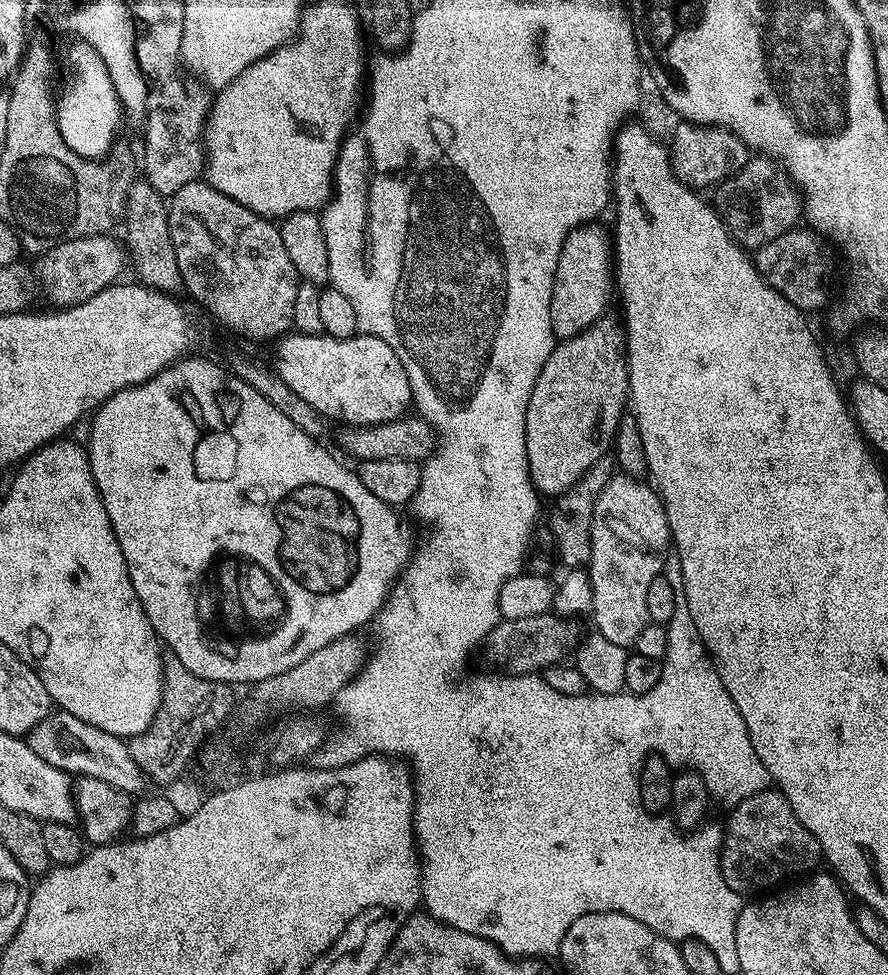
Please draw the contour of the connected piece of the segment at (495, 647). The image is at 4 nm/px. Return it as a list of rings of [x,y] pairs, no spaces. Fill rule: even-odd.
[[[556,614],[535,616],[534,618],[501,619],[492,627],[491,634],[482,645],[482,653],[493,664],[493,669],[504,674],[523,676],[536,674],[549,668],[551,664],[561,663],[572,643],[577,643],[576,632],[571,628],[567,619]]]

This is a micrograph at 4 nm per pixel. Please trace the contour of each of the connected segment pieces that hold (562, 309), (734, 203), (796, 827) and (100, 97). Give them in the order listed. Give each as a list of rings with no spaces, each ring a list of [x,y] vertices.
[[[599,223],[581,224],[566,238],[558,266],[554,270],[554,286],[550,294],[550,326],[553,337],[569,340],[605,315],[608,295],[614,292],[614,244],[599,228]]]
[[[756,154],[748,159],[746,166],[742,166],[738,174],[734,174],[715,189],[714,195],[715,207],[722,213],[722,219],[728,225],[728,235],[745,250],[755,250],[766,246],[766,242],[774,242],[778,234],[786,234],[802,220],[802,196],[797,185],[793,184],[777,161],[763,154]]]
[[[767,790],[756,793],[745,798],[728,814],[728,825],[722,828],[724,844],[720,848],[720,869],[730,890],[760,894],[763,888],[772,888],[791,876],[803,877],[816,870],[811,868],[822,864],[819,842],[806,826],[802,826],[802,822],[798,822],[783,792]]]
[[[76,42],[68,52],[68,68],[72,71],[72,77],[55,97],[58,130],[74,154],[83,160],[103,161],[113,151],[112,143],[116,140],[120,119],[125,119],[126,113],[120,106],[114,82],[110,82],[106,62],[98,58],[98,50],[83,42]]]

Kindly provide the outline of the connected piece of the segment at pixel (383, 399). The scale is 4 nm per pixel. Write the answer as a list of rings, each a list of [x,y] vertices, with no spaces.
[[[293,331],[291,334],[279,337],[274,347],[276,347],[276,364],[274,363],[276,376],[282,378],[282,382],[286,382],[286,386],[290,386],[290,390],[298,394],[302,402],[314,406],[314,410],[318,410],[321,416],[329,421],[341,420],[339,422],[341,425],[361,428],[367,424],[385,424],[391,420],[401,419],[409,411],[412,404],[410,378],[406,378],[406,370],[398,354],[394,354],[394,350],[390,350],[390,346],[382,342],[382,338],[357,334],[339,340],[323,334],[307,336]]]

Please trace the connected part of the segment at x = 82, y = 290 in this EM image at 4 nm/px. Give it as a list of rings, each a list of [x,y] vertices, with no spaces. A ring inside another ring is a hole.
[[[112,234],[80,237],[62,242],[39,257],[38,284],[39,287],[40,284],[44,287],[44,292],[52,303],[49,305],[57,309],[72,308],[76,304],[86,302],[86,298],[94,298],[94,294],[117,283],[123,277],[120,275],[124,272],[124,263],[129,263],[130,256],[125,245],[114,237]]]

